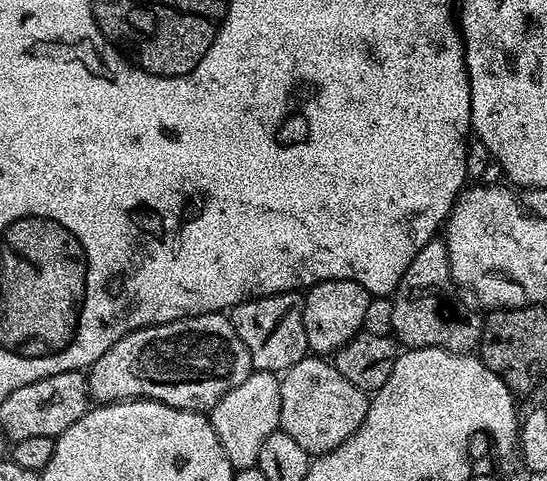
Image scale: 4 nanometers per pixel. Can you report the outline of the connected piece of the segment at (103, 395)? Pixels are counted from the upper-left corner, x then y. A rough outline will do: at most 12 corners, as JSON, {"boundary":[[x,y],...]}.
{"boundary":[[217,313],[132,331],[87,368],[97,404],[208,413],[253,370]]}

